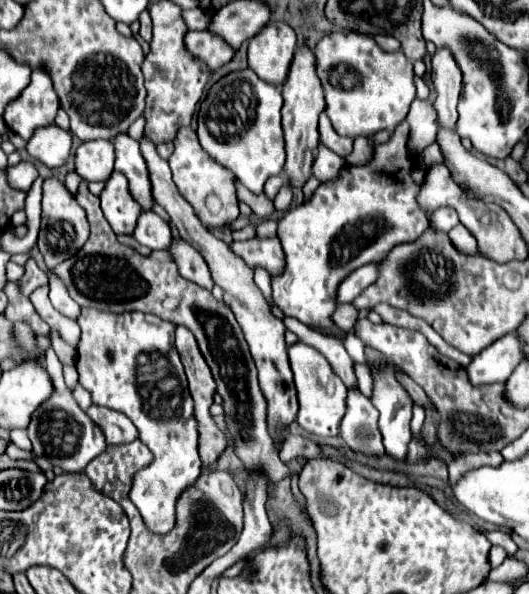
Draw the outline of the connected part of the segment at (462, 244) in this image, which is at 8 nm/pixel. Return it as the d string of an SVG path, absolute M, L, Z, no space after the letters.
M458 224L456 228L452 228L452 232L448 232L448 236L450 236L450 240L454 240L454 246L458 250L462 250L464 254L468 254L468 252L476 254L476 250L478 250L476 238L466 230L466 226Z

